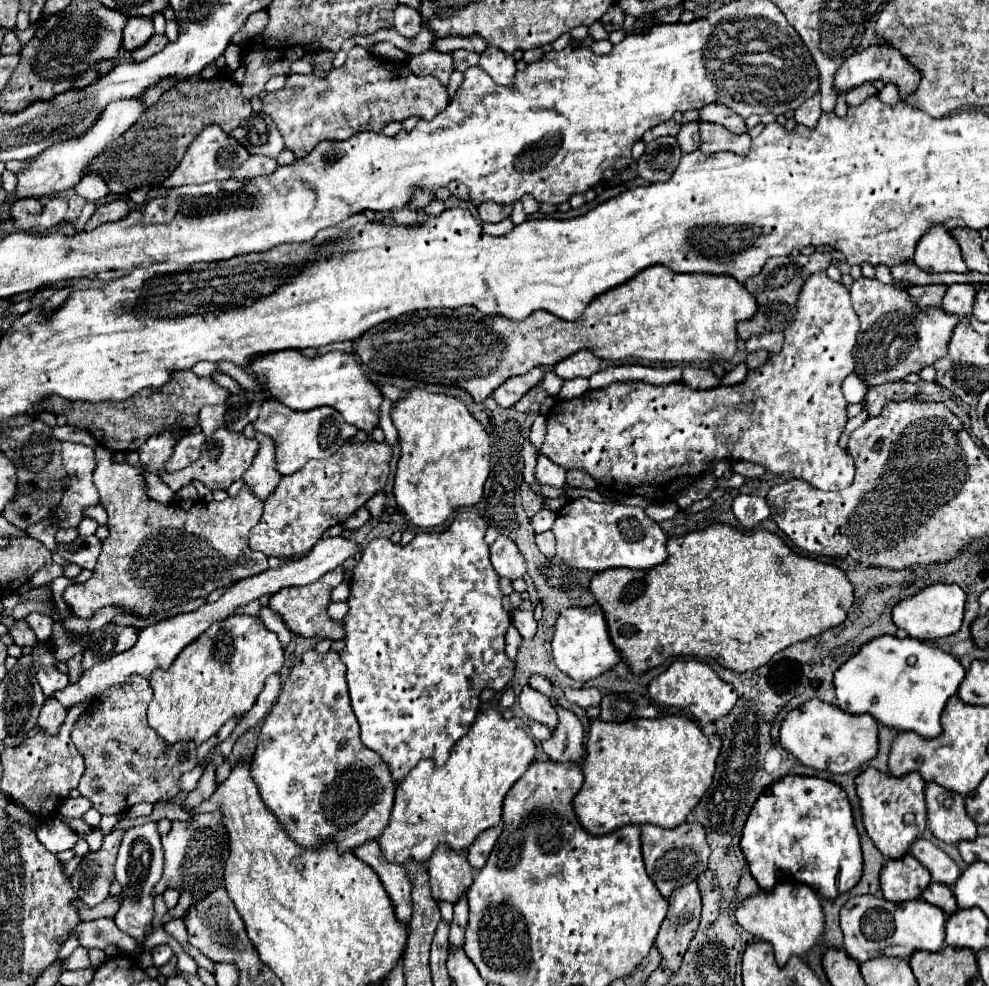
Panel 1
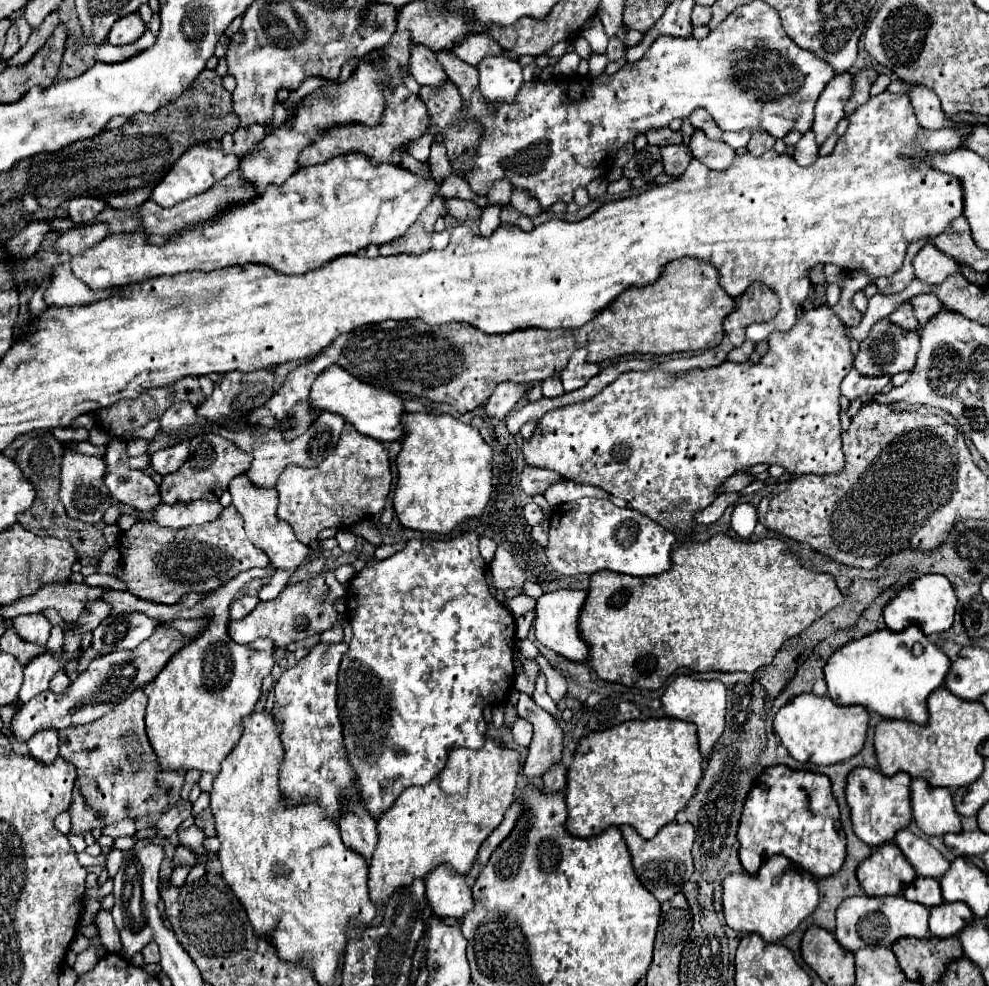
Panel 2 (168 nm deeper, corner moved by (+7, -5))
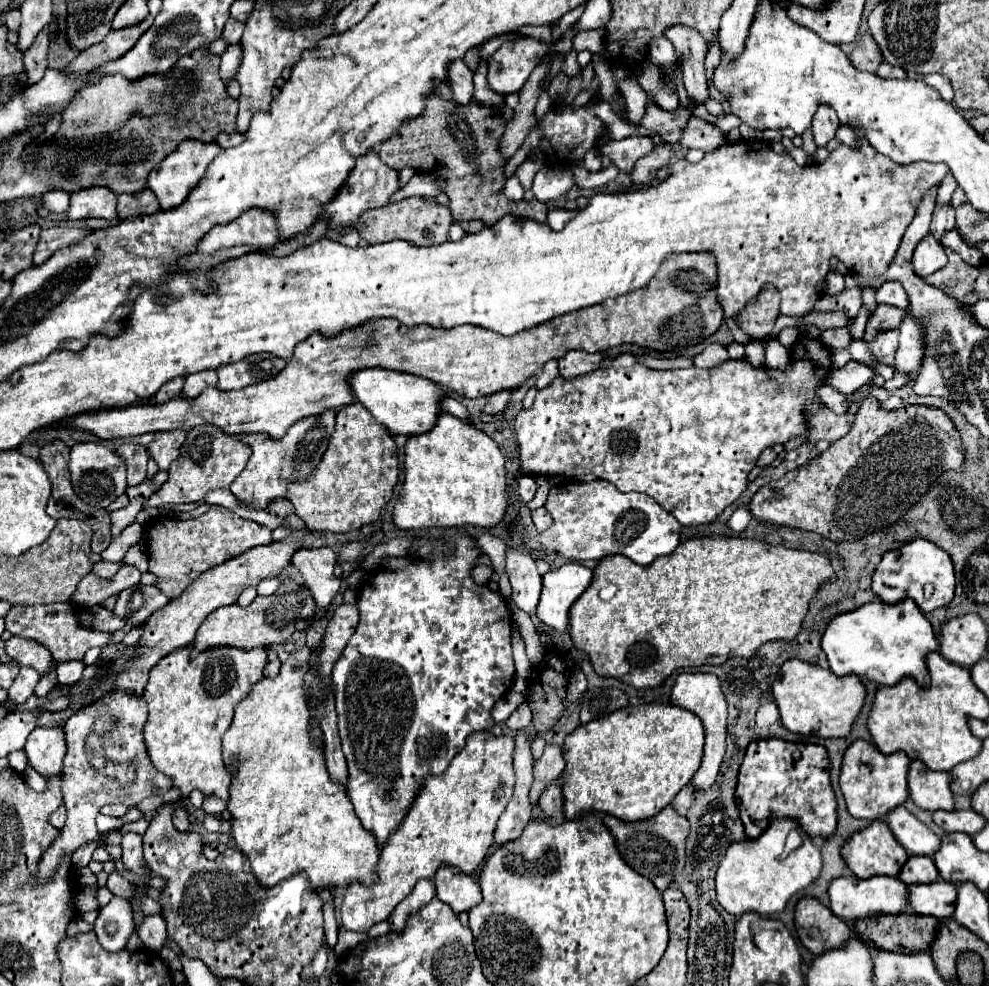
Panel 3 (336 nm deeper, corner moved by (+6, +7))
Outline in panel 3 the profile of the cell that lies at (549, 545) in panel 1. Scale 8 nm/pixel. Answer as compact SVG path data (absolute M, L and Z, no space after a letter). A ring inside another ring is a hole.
M538 508L538 510L534 510L534 512L532 512L532 520L534 520L538 532L544 532L544 530L552 524L552 516L548 514L546 508Z

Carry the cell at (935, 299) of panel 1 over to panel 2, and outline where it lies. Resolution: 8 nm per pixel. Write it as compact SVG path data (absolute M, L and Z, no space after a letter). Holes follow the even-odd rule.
M909 302L901 304L901 306L889 316L889 320L891 320L893 324L905 328L905 330L917 330L917 328L919 328L919 322L917 322L917 318L915 318L915 314L913 314L913 306L911 306Z

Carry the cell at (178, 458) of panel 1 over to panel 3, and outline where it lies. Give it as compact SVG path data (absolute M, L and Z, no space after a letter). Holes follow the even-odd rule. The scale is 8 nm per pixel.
M172 430L172 432L158 432L154 440L146 446L150 458L158 464L160 470L168 470L170 462L180 456L180 446L186 438L184 430Z

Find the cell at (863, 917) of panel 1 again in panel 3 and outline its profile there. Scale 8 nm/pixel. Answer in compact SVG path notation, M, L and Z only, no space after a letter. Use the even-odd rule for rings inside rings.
M840 876L830 882L828 894L830 894L832 912L848 924L852 924L854 918L858 920L874 914L900 914L900 912L906 912L908 908L906 884L890 876L872 876L868 880L860 880L856 876Z

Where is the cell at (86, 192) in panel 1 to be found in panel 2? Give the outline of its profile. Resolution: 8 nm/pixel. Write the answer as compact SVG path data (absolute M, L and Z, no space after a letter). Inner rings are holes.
M79 196L73 198L69 202L69 216L73 218L73 222L77 224L87 224L93 222L95 216L105 208L103 200L99 198L91 198L91 196Z

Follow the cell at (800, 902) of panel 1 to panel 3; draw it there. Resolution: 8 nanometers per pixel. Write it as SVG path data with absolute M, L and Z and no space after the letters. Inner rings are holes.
M776 818L776 822L768 826L764 834L760 834L760 838L746 838L740 842L732 842L728 846L726 856L716 872L718 902L726 912L734 916L742 916L744 912L758 912L762 916L778 914L788 904L790 896L794 896L798 890L806 888L818 878L822 868L820 850L818 846L814 846L812 838L808 838L808 834L804 834L802 830L798 830L802 846L796 848L788 858L780 858L784 850L784 840L792 828L796 828L796 822L792 822L792 818Z

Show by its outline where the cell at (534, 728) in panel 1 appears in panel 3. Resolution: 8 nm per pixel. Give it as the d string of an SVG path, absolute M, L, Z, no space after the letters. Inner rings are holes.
M522 704L522 706L518 706L514 712L512 712L512 716L506 720L506 726L512 730L512 732L516 732L516 730L522 730L524 726L528 726L532 722L532 712L528 710L528 704Z

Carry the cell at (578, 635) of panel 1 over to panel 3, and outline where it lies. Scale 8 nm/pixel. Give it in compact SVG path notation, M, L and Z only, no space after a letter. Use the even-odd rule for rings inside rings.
M568 562L556 570L542 576L542 594L536 606L538 618L556 632L568 630L568 610L572 602L588 588L592 582L592 570Z

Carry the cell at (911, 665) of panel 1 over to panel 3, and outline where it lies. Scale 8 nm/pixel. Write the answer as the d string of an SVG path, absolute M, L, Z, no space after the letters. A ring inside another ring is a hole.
M910 598L900 604L896 602L896 606L874 600L856 610L832 616L822 634L822 650L828 656L830 670L838 676L868 676L872 682L884 686L894 686L900 678L912 676L926 688L930 684L926 656L938 650L938 640L930 622Z

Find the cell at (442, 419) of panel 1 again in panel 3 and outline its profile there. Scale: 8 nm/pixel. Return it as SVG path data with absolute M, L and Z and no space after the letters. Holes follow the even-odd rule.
M446 412L438 416L438 424L432 432L412 436L404 448L404 472L406 480L400 492L400 498L394 506L394 524L400 530L428 530L428 528L452 528L452 526L480 526L492 528L502 522L504 512L508 508L506 496L506 472L504 472L504 456L496 442L474 428L472 424L454 418Z

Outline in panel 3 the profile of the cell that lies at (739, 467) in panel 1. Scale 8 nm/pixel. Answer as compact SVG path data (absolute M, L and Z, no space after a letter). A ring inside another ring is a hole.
M808 400L804 404L806 434L790 438L784 448L786 450L794 450L804 442L820 442L820 440L834 442L834 440L838 440L842 434L846 434L850 430L854 417L854 415L848 413L844 414L844 416L837 416L826 408L824 404ZM830 416L834 416L834 418L830 418Z

